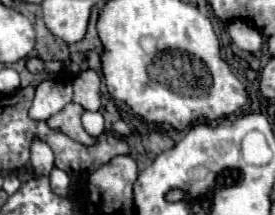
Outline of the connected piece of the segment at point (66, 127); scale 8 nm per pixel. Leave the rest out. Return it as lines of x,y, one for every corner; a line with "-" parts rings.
70,102
70,104
66,104
60,112
52,114
52,116
46,120
46,124
48,124
50,128
54,128
54,130
64,132
64,134
70,136
72,140
78,140
78,142
82,142
82,144
94,144
96,138
92,138
90,134
86,134
84,128
82,128
82,122
80,122
82,112
84,112
84,108
82,108
80,104

